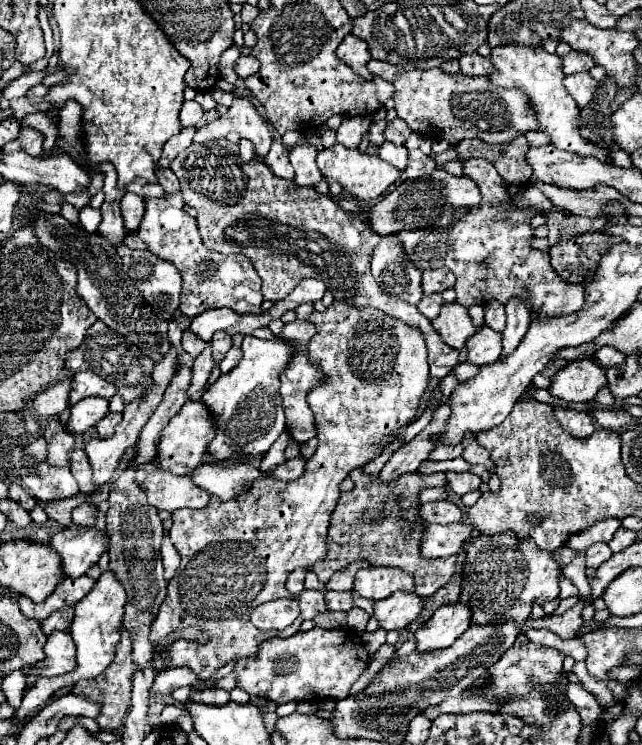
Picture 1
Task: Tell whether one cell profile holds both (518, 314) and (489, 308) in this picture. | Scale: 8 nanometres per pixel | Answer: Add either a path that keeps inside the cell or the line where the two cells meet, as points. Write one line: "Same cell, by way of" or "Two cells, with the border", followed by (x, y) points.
Two cells, with the border (501, 332), (505, 329), (505, 304)

